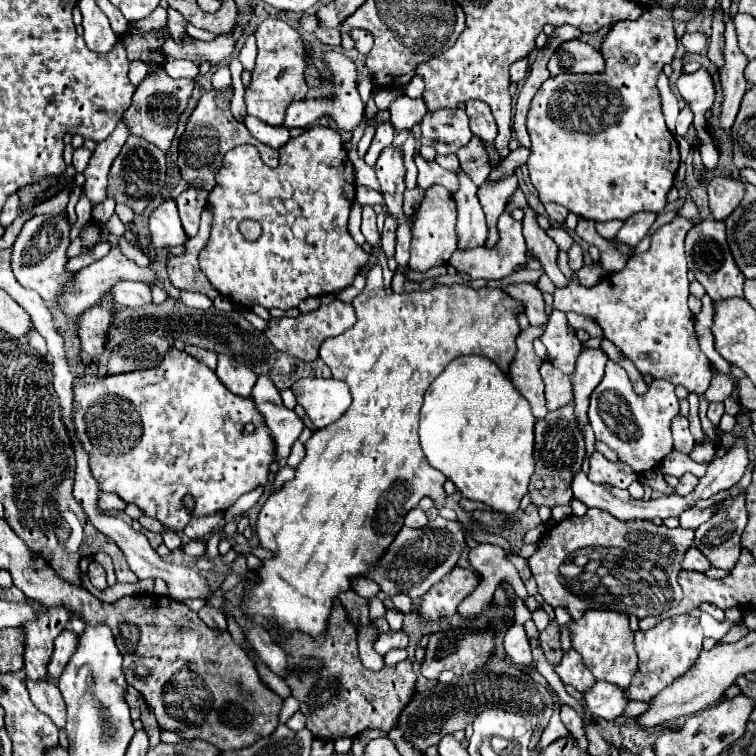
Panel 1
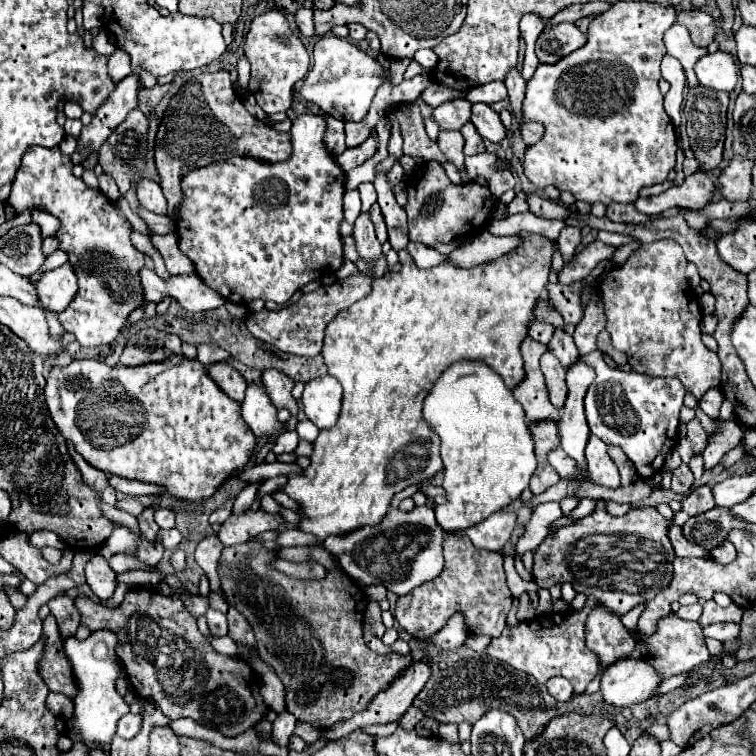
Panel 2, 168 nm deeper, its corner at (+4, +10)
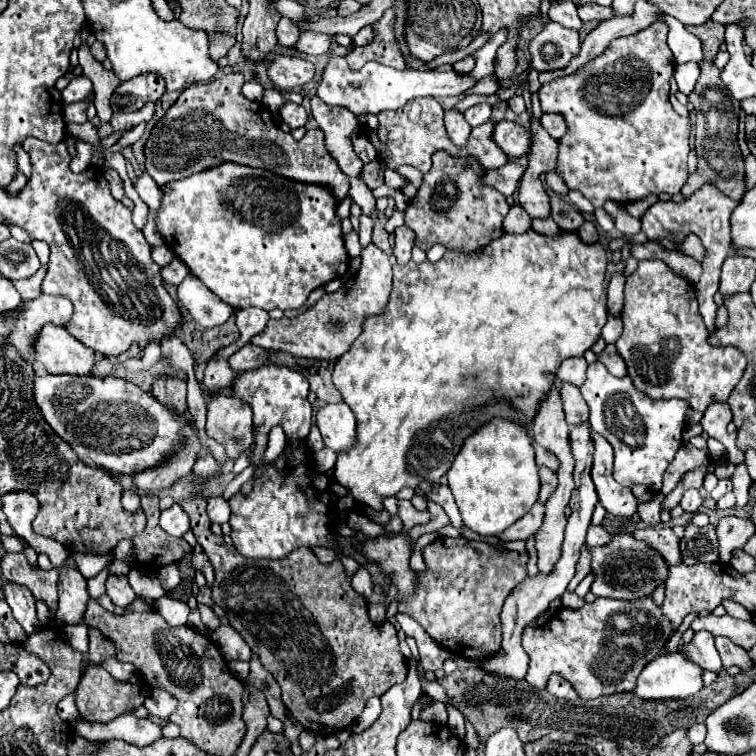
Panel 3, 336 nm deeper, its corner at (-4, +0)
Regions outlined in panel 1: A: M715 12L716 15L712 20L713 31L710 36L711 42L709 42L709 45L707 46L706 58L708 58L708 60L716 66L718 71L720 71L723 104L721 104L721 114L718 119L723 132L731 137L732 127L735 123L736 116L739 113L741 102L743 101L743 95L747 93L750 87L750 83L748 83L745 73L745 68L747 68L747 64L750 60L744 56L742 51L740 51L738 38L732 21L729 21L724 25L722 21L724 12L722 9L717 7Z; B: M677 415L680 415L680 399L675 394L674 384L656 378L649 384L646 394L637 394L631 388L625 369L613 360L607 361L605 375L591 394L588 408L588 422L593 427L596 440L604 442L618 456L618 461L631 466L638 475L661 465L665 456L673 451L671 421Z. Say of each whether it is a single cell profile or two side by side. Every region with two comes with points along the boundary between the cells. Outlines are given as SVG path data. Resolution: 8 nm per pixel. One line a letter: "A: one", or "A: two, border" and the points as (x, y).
A: two, border (725, 25), (723, 31), (724, 63), (720, 70)
B: one

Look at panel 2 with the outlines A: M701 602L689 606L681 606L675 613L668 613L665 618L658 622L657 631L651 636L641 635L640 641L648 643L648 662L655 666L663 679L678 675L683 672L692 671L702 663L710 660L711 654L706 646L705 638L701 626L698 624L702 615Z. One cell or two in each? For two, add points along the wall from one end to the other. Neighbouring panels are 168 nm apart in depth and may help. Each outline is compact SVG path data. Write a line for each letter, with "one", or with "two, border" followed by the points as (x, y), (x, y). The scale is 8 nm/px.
A: two, border (673, 613), (682, 618), (696, 621)

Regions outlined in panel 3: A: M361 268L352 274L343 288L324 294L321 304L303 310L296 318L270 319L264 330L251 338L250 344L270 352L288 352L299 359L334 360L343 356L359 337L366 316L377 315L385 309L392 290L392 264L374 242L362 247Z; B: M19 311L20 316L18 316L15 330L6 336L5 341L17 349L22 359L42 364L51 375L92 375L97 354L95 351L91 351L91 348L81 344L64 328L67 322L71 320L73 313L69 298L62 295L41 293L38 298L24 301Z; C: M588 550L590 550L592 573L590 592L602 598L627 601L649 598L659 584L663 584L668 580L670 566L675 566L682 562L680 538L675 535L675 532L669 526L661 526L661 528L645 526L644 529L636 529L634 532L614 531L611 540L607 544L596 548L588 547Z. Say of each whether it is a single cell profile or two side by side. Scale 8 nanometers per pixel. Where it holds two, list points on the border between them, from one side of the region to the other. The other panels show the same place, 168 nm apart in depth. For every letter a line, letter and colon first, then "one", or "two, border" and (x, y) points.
A: one
B: two, border (64, 326), (47, 322), (38, 331), (31, 347), (32, 360)
C: two, border (632, 532), (639, 539), (646, 540), (670, 565)

